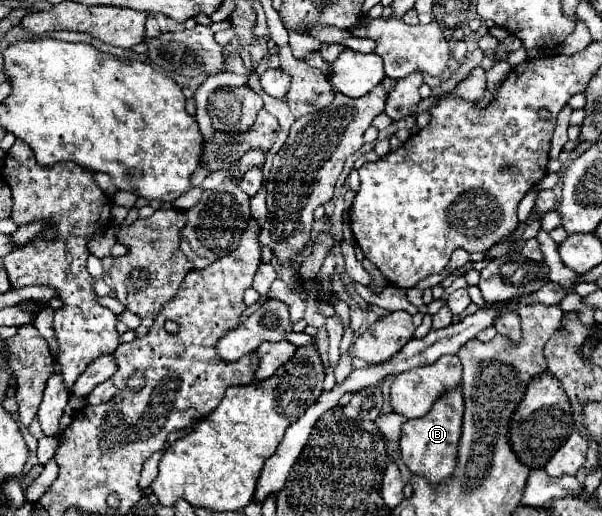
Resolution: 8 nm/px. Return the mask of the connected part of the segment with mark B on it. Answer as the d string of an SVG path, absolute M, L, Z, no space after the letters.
M453 388L449 392L443 392L423 418L407 420L401 426L401 440L399 440L401 458L405 460L405 464L413 474L421 474L431 484L439 484L453 472L459 448L461 418L463 418L463 396L459 388Z

